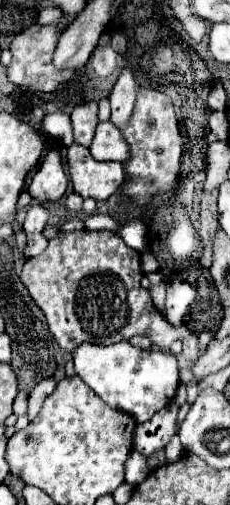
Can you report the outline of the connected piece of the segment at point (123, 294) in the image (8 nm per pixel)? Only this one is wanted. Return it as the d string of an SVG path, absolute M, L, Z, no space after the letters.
M111 231L63 233L51 239L39 257L27 259L21 271L23 285L45 313L49 331L63 351L73 353L85 341L111 345L133 335L147 335L159 347L169 347L167 343L181 339L185 357L197 361L197 335L185 325L171 325L157 311L149 291L139 285L141 277L141 253Z

